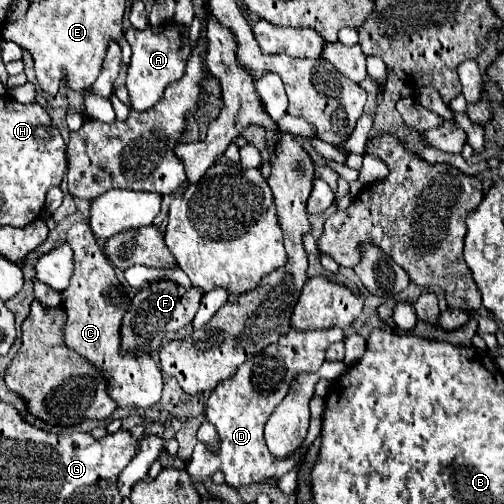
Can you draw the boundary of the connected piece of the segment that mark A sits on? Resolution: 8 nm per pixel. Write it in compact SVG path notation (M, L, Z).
M168 22L160 26L148 26L144 30L130 28L124 32L124 36L132 48L132 58L130 58L128 74L126 74L126 90L130 96L130 108L144 112L162 100L162 94L168 84L180 80L184 75L190 56L188 28L176 22Z

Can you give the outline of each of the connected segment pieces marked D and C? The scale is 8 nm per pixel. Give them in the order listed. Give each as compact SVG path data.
M340 328L330 330L290 330L276 344L270 344L260 354L246 360L236 376L220 382L216 390L210 394L206 402L206 418L210 424L216 426L220 436L220 452L212 454L206 445L198 442L192 454L192 460L187 463L186 469L192 480L202 484L208 480L216 470L224 472L226 484L238 488L248 484L264 482L266 478L280 478L294 464L301 459L308 447L319 437L322 427L322 418L311 418L304 444L286 460L274 458L264 442L264 424L274 408L282 402L282 398L290 390L290 382L302 372L316 372L324 362L324 352L328 346L344 340L344 332Z
M76 222L68 228L66 242L74 250L74 276L70 286L62 292L62 308L66 312L64 344L82 358L88 358L88 362L104 374L108 396L118 404L118 408L154 406L162 394L162 372L148 352L124 354L120 348L120 324L130 302L124 304L124 308L116 308L116 304L108 300L108 288L116 288L120 282L112 264L108 264L108 258L96 244L90 226L84 222Z

